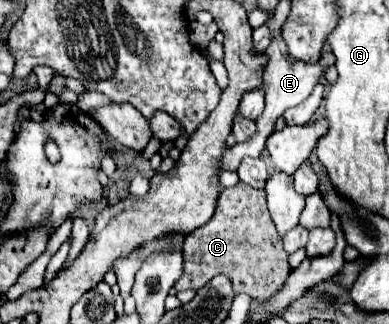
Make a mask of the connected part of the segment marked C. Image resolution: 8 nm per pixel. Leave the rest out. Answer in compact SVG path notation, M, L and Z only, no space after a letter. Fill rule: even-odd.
M243 182L225 188L219 194L213 218L185 238L183 266L185 272L175 284L177 290L199 290L213 276L225 274L231 278L235 294L249 294L259 304L267 304L271 296L283 288L293 268L289 266L289 254L267 212L265 190L255 190Z

